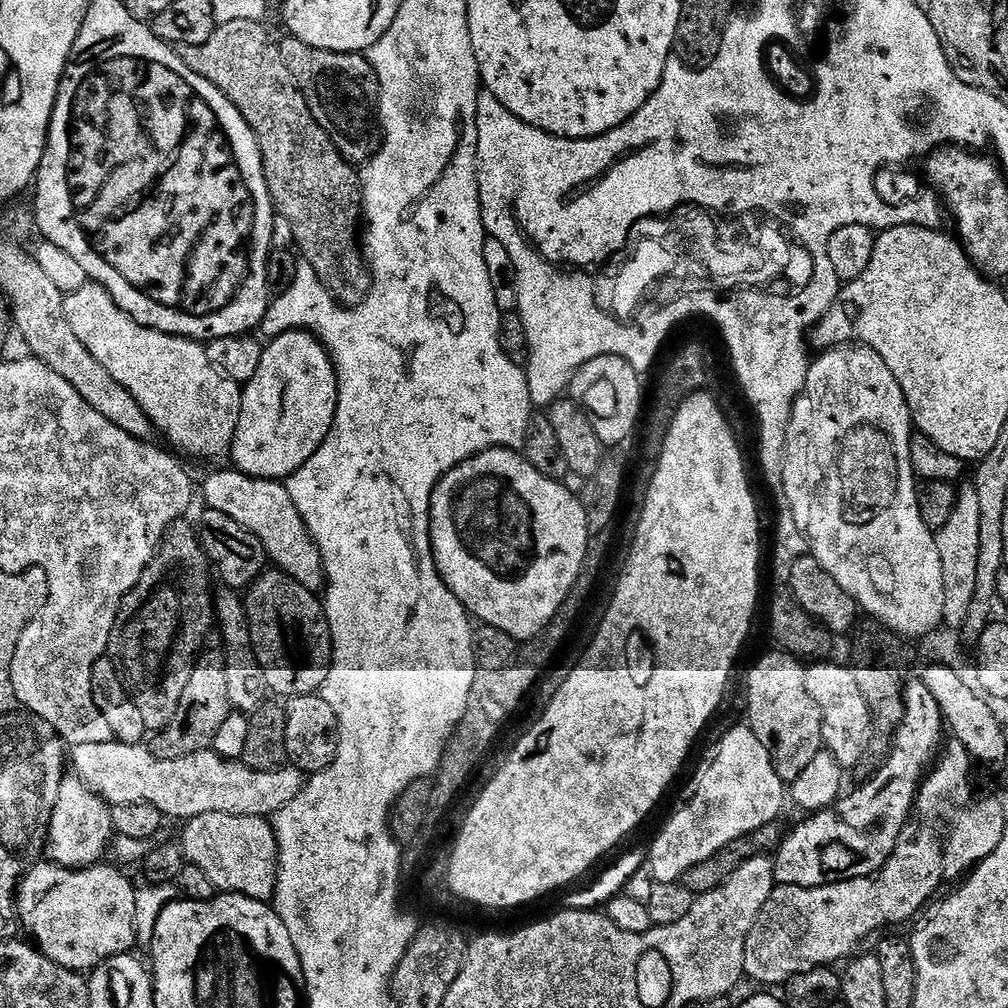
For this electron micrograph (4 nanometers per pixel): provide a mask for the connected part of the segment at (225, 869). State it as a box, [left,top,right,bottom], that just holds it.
[182,813,281,901]

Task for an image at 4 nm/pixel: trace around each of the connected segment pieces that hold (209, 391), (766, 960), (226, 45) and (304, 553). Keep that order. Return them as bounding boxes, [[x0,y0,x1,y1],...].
[[67,287,244,456],[744,823,949,986],[182,20,366,297],[204,472,326,590]]

